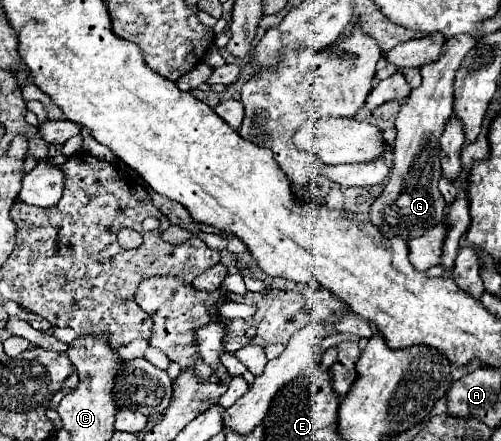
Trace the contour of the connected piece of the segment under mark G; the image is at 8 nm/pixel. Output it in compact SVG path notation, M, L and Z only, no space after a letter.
M472 35L450 37L436 61L422 65L422 85L412 89L410 97L396 115L396 141L394 141L394 165L386 189L376 197L370 207L370 221L386 235L400 235L410 241L424 235L430 227L444 219L444 197L438 191L440 179L440 135L444 133L446 121L452 117L452 89L454 73L460 67L464 55L474 47L476 39Z

